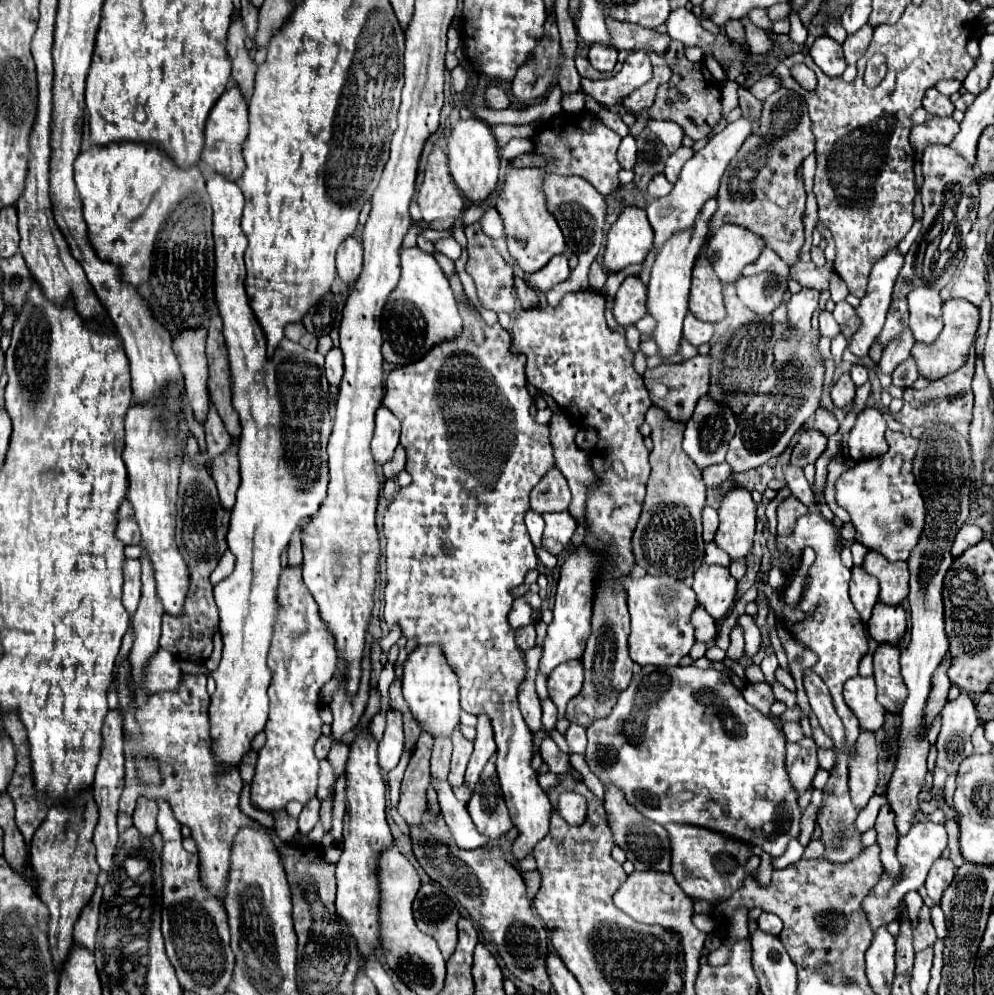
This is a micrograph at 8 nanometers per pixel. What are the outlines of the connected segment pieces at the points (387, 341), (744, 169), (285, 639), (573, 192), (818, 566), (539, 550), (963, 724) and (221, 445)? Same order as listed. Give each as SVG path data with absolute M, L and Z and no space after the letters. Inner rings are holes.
M418 246L402 248L400 262L400 282L388 296L382 314L382 354L384 360L394 366L404 366L420 360L434 344L442 340L452 340L462 330L462 318L458 314L456 298L452 294L448 278L436 264L434 256L420 250Z
M778 88L764 100L760 138L746 138L738 154L730 160L726 174L718 190L718 210L712 218L712 226L720 228L720 220L726 224L744 226L766 240L766 246L774 250L788 266L796 264L804 246L804 182L798 178L802 160L814 152L814 134L810 128L810 116L806 102L798 92Z
M302 564L286 566L280 574L280 588L276 594L276 602L280 602L280 614L272 634L272 648L268 650L268 668L272 670L272 682L268 686L270 698L270 718L266 722L266 744L260 750L256 774L252 778L252 800L258 802L260 810L272 812L284 808L290 800L298 800L306 804L316 796L318 786L318 770L320 762L314 756L314 744L322 734L320 720L320 688L334 676L336 668L336 648L332 646L332 638L328 638L328 630L324 630L324 620L320 618L320 610L316 600L306 590L302 582Z
M548 174L544 178L544 186L542 186L546 198L548 198L548 208L554 214L554 218L558 220L558 226L566 238L566 246L570 252L574 252L578 256L578 268L570 272L570 278L552 286L546 292L548 304L558 304L560 298L568 292L578 292L578 290L586 290L588 288L588 268L594 262L594 258L598 256L600 248L602 248L602 240L604 240L604 222L606 222L606 198L596 192L596 188L590 186L590 182L586 182L584 178L578 176L558 176L558 174Z
M812 512L808 516L798 518L794 534L778 536L778 550L782 554L790 554L790 556L782 556L780 558L782 562L800 560L802 550L806 546L812 546L816 550L816 562L810 568L810 584L794 608L784 606L784 622L792 638L796 640L800 638L812 652L816 652L818 662L816 666L812 666L812 670L828 686L834 698L834 708L846 728L846 744L852 746L860 734L860 726L856 716L852 714L852 710L846 706L842 698L842 686L848 678L854 678L858 674L858 662L868 652L868 638L866 638L862 620L856 614L856 608L852 606L852 600L848 596L850 570L840 562L840 554L836 552L836 542L838 542L838 532L832 526L832 522Z
M535 547L535 552L543 566L553 571L557 565L557 557L550 554L543 547Z
M962 692L956 700L946 702L942 710L942 728L938 734L936 766L956 774L960 762L972 754L970 736L978 726L978 712L972 698Z
M210 402L208 418L204 422L204 432L206 432L206 446L208 446L210 458L216 458L218 454L222 454L232 444L232 436L226 432L224 422L222 422L222 418L220 418L220 414L212 402Z

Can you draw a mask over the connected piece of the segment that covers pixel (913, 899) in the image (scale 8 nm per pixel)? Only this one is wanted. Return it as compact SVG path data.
M908 892L904 896L904 902L908 906L908 914L910 914L910 920L912 920L912 926L916 926L916 920L918 920L918 912L922 908L922 896L918 892Z

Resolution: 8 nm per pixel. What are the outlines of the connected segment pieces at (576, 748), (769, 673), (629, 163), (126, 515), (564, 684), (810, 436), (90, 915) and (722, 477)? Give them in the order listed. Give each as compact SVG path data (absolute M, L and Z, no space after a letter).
M570 724L568 732L566 732L566 742L570 746L570 752L584 754L584 750L586 750L586 730L578 724Z
M775 654L766 656L760 664L760 668L764 674L765 680L770 685L776 681L775 671L778 667L779 663Z
M630 134L622 138L622 144L618 148L618 160L620 160L620 156L622 156L622 162L620 162L622 168L632 170L636 164L636 140Z
M124 500L124 504L120 506L116 536L124 544L140 544L140 530L136 526L136 518L132 518L132 504L128 500Z
M568 660L552 670L552 674L548 674L548 694L558 708L558 718L564 716L568 700L580 692L582 680L584 668L580 660Z
M804 430L798 438L798 444L792 450L790 462L794 466L804 468L806 464L814 464L818 456L826 450L826 436L818 430Z
M96 888L96 894L92 896L92 902L88 902L88 906L84 906L80 918L76 920L76 944L94 950L94 940L96 940L96 930L98 930L98 908L100 908L100 900L102 900L102 888Z
M720 462L716 466L710 466L708 470L702 472L704 474L704 482L708 488L716 488L720 484L724 484L728 480L728 476L732 474L732 468L728 466L728 462Z

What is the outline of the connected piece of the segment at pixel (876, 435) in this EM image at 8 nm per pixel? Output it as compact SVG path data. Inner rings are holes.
M864 408L848 438L848 454L852 460L866 460L872 456L880 456L888 450L886 438L886 420L876 408Z

